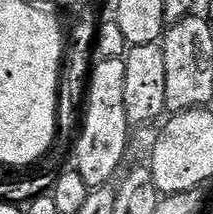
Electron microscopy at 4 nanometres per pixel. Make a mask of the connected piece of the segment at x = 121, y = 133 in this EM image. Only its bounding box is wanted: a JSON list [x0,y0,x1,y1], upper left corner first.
[75,59,131,189]

